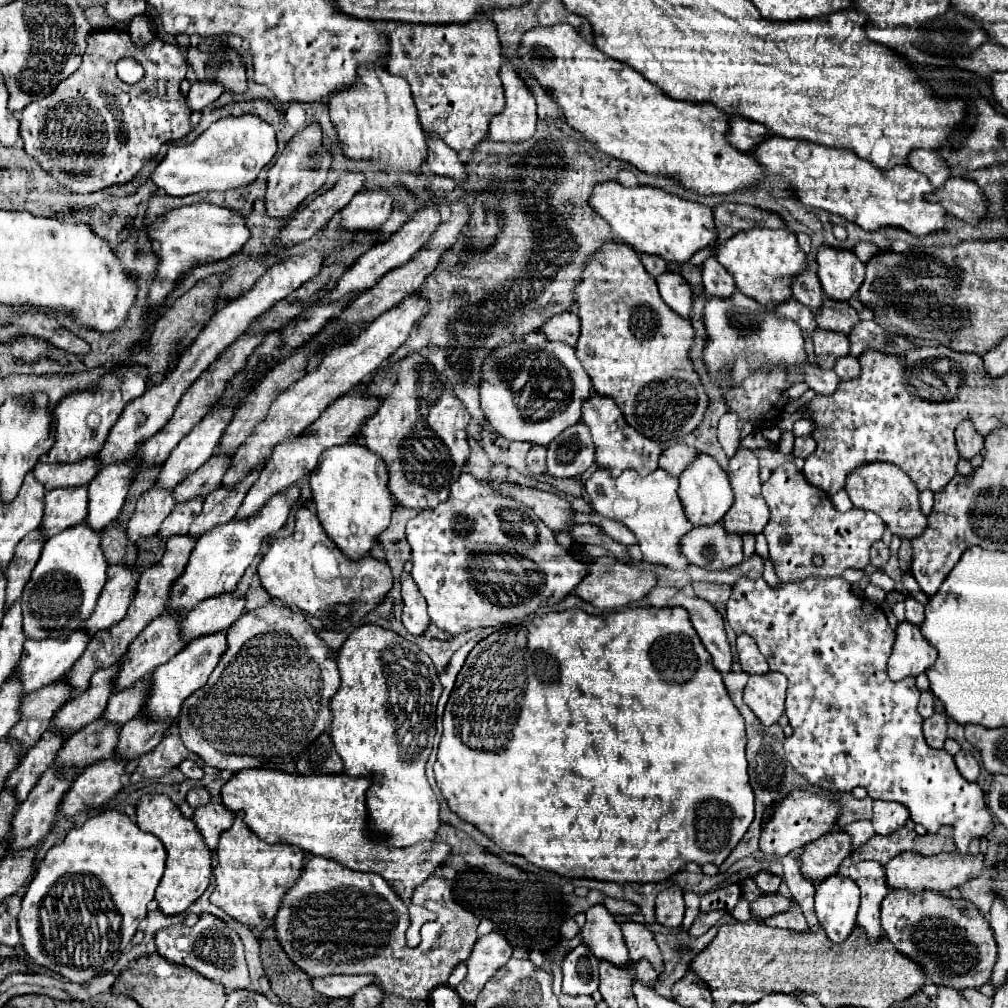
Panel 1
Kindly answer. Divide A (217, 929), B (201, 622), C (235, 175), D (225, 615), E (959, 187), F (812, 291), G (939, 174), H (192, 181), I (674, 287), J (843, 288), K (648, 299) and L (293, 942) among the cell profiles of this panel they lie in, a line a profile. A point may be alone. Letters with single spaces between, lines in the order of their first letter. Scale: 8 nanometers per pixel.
A
B D
C H
E
F
G
I
J
K
L

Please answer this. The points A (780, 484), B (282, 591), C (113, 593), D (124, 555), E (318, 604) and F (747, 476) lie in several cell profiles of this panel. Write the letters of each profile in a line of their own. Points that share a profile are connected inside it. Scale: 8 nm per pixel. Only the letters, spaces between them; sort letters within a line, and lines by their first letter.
A
B E
C
D
F

